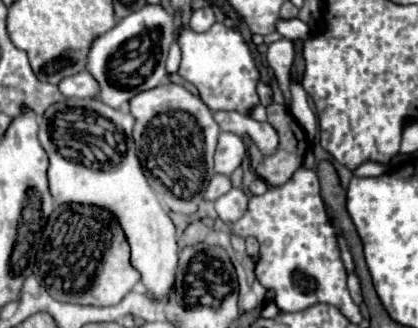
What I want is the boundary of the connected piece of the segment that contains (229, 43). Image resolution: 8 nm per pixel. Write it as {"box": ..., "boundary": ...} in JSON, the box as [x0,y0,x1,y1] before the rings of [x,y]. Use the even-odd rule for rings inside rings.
{"box":[179,22,259,114],"boundary":[[[217,22],[207,32],[197,34],[189,26],[183,26],[179,32],[179,48],[179,74],[199,90],[201,100],[211,110],[235,110],[241,114],[251,114],[251,110],[259,104],[259,96],[255,92],[259,70],[237,30],[229,30],[225,24]]]}

